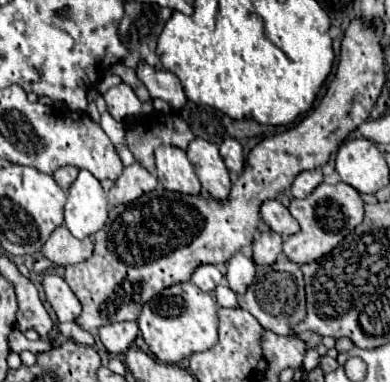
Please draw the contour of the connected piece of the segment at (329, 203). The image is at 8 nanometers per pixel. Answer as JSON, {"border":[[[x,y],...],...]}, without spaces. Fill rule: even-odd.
{"border":[[[321,183],[315,191],[305,199],[291,199],[289,205],[291,215],[299,221],[301,231],[287,237],[283,243],[283,253],[295,263],[311,263],[319,257],[327,255],[333,247],[343,241],[343,233],[339,229],[355,229],[363,221],[363,199],[361,195],[347,183]]]}

